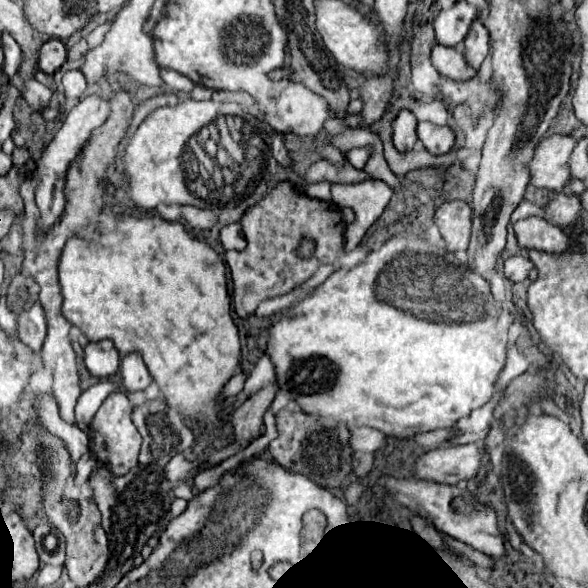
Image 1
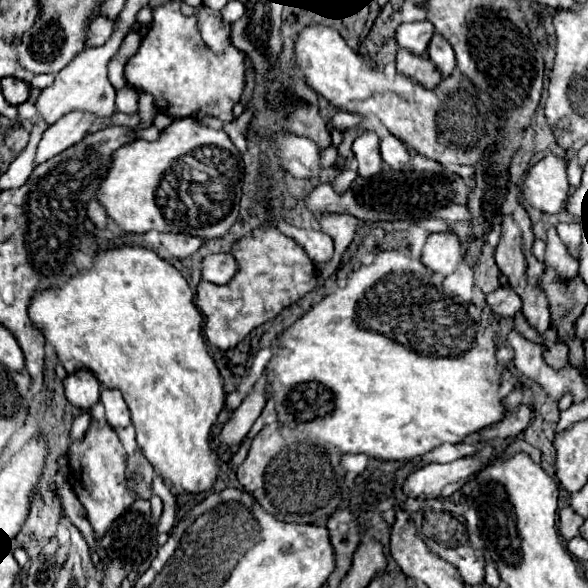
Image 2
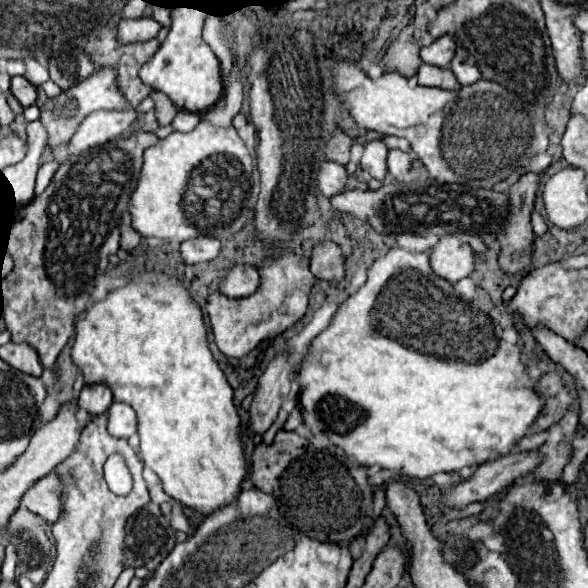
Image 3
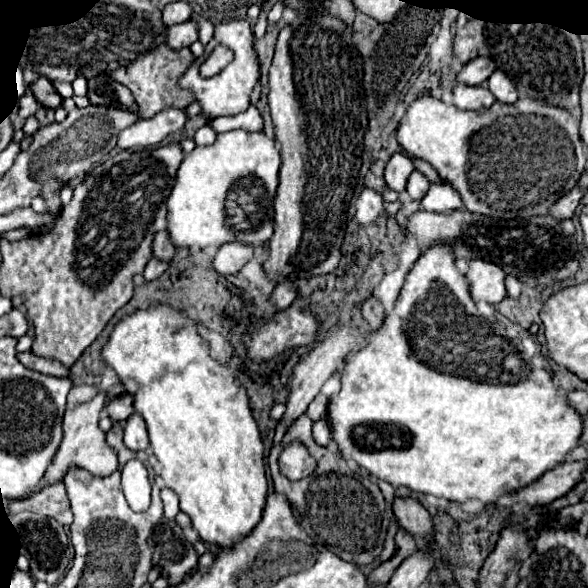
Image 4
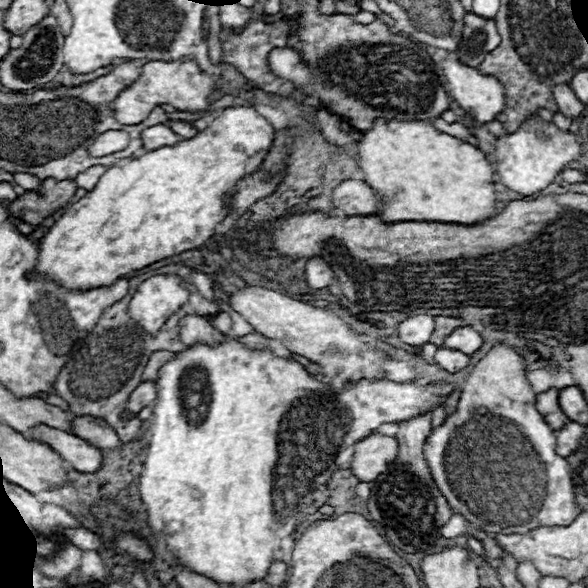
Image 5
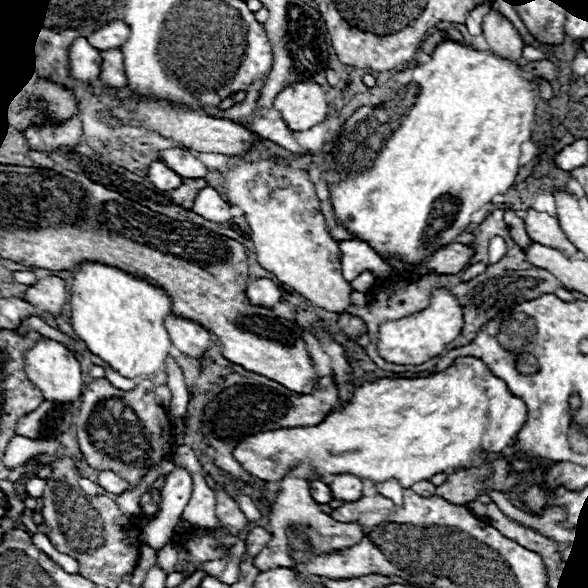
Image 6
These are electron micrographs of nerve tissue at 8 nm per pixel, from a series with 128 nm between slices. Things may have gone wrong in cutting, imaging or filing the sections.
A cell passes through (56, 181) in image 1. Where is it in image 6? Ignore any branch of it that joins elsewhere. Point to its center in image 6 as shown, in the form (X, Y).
(57, 370)

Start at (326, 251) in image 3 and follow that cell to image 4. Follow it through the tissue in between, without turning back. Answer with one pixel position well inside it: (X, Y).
(372, 310)

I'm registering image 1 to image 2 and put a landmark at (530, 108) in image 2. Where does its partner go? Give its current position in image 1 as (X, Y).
(564, 84)

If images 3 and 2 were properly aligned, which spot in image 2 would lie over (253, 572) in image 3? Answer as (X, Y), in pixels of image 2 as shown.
(236, 567)

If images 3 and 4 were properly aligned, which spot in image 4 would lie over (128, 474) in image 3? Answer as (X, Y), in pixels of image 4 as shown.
(142, 486)

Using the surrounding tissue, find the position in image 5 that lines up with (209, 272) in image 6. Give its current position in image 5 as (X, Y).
(381, 275)

